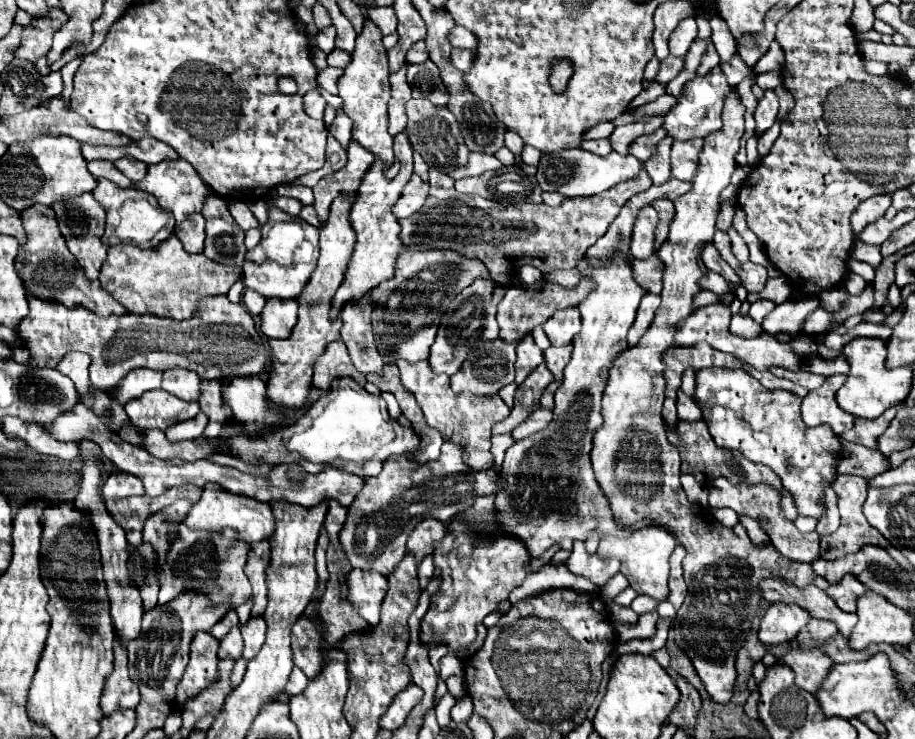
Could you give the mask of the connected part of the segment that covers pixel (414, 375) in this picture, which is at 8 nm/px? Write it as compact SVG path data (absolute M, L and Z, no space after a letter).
M396 360L394 364L400 370L402 386L416 396L426 422L432 428L436 428L444 440L452 440L454 444L464 448L464 462L468 462L468 466L474 470L480 470L480 468L484 470L492 466L494 462L490 454L490 428L492 424L504 420L510 414L510 408L504 404L504 400L498 394L484 396L484 398L454 394L450 388L448 376L436 376L428 360L414 362L414 364L406 360Z

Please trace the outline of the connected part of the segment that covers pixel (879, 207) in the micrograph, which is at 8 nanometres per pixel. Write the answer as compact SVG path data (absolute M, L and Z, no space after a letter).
M880 194L880 196L872 196L864 202L860 202L852 214L852 230L854 234L858 236L860 230L870 224L870 222L876 222L878 218L884 216L886 208L890 206L892 202L892 196L890 194Z

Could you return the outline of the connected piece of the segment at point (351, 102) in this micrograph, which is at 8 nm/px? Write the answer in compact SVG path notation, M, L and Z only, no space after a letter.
M366 18L364 28L356 38L356 48L352 52L350 64L344 68L344 74L338 78L338 96L344 100L344 112L352 118L352 138L362 146L380 156L386 166L394 164L394 136L388 134L388 100L390 100L390 82L388 82L388 54L382 44L380 28Z

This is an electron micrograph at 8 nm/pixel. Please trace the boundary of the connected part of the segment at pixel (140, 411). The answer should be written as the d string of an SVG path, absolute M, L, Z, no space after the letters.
M150 390L124 406L130 422L140 428L166 430L170 424L198 414L196 402L184 402L166 390Z

